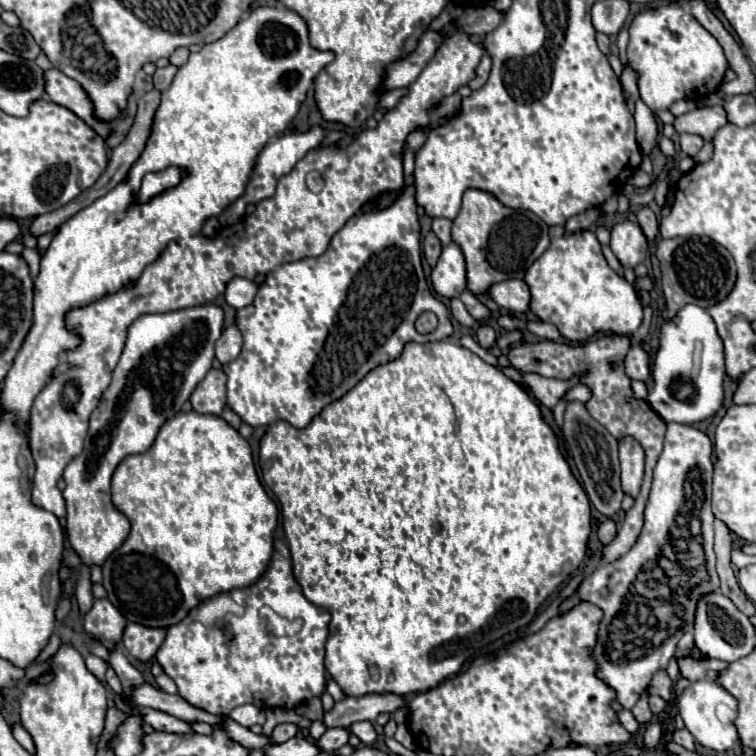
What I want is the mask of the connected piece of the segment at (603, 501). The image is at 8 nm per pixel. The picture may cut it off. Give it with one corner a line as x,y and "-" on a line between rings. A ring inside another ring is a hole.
570,402
566,406
564,414
564,436
570,444
574,464
580,472
584,492
590,498
592,506
602,512
606,518
612,518
618,514
624,492
620,488
620,464
618,464
618,442
616,438
602,426
588,416
588,410
584,408
582,402

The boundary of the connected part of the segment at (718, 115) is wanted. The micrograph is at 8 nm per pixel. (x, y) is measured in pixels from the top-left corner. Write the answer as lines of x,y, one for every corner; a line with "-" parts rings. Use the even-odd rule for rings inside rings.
708,106
708,108
696,108
688,114
682,114
676,118
674,126
678,130
678,134
698,134
702,136
706,142
712,140
712,136
716,134
718,128
722,128
724,124
728,124
726,118
726,110
722,106

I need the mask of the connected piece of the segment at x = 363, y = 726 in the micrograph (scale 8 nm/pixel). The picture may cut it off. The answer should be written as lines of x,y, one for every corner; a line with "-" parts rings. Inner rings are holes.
354,722
350,730
364,742
364,744
374,744
376,742
376,732
370,722

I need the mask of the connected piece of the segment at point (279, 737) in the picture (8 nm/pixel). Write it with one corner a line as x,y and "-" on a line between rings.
278,724
274,730
272,730
272,740
276,740
276,744
292,738
300,728
296,724

